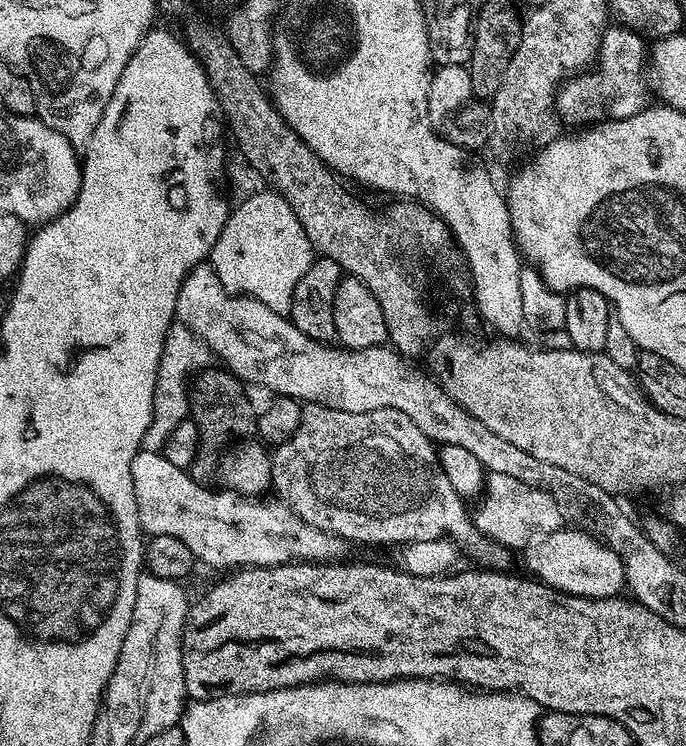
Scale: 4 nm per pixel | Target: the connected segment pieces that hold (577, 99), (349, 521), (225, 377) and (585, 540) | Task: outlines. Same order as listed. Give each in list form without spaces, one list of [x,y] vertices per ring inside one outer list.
[[[623,26],[605,28],[594,70],[569,76],[561,84],[556,94],[557,116],[565,125],[576,124],[572,126],[591,126],[601,124],[603,120],[634,118],[634,114],[650,104],[650,80],[644,77],[644,64],[646,68],[649,60],[650,48],[645,37]]]
[[[305,403],[303,405],[304,413],[302,414],[302,422],[298,426],[298,430],[288,439],[285,444],[275,445],[274,451],[271,453],[272,458],[272,482],[271,487],[274,489],[275,495],[283,500],[289,508],[294,510],[294,514],[298,514],[310,526],[318,526],[322,530],[332,532],[336,536],[342,537],[346,542],[357,540],[360,544],[397,544],[403,546],[405,544],[413,544],[414,542],[426,542],[427,540],[449,539],[457,545],[465,544],[468,548],[476,551],[476,556],[481,565],[488,570],[508,570],[513,566],[513,553],[502,544],[496,543],[494,540],[488,539],[487,536],[481,534],[476,528],[476,522],[470,508],[467,508],[465,497],[458,494],[458,490],[454,490],[454,486],[450,484],[450,478],[446,478],[446,474],[440,465],[440,454],[437,445],[433,443],[430,437],[422,432],[406,416],[397,409],[384,408],[378,410],[370,410],[368,413],[344,413],[342,410],[330,409],[322,404]]]
[[[209,366],[195,373],[190,384],[190,418],[200,431],[200,450],[194,458],[190,473],[198,483],[211,485],[211,480],[217,479],[220,457],[225,449],[237,438],[248,438],[251,437],[248,435],[256,432],[258,412],[252,409],[247,390],[245,381],[239,380],[223,366]]]
[[[564,526],[537,544],[523,549],[524,564],[535,579],[567,596],[588,596],[591,600],[605,600],[625,591],[624,563],[620,555],[603,540],[576,526]]]

